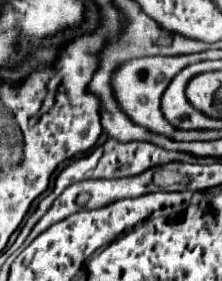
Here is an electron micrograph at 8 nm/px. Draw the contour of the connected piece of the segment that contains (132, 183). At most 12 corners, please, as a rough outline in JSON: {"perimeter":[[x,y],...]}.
{"perimeter":[[158,167],[124,179],[78,181],[34,225],[24,247],[82,209],[158,191]]}

